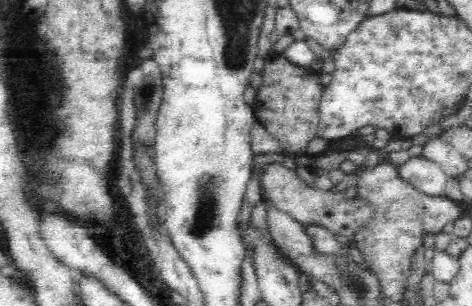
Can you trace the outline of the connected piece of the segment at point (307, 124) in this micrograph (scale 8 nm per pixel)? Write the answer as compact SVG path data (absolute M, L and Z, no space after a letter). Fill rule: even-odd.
M272 50L264 58L261 85L257 87L252 108L257 122L266 132L279 141L282 155L298 156L305 153L308 143L318 137L318 107L323 86L316 70L295 64L283 53Z

